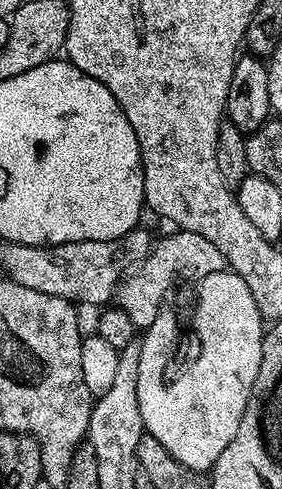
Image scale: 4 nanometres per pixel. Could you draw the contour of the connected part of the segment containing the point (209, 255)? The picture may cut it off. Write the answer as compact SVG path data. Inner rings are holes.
M180 229L171 233L175 234L161 239L160 242L158 239L151 256L141 263L117 291L117 305L129 312L129 320L133 320L137 328L146 328L153 324L153 320L157 320L162 307L159 305L166 300L167 293L174 288L175 282L195 284L205 276L213 276L213 272L228 269L221 248L217 248L217 244L209 244L205 236L197 236L197 232Z

